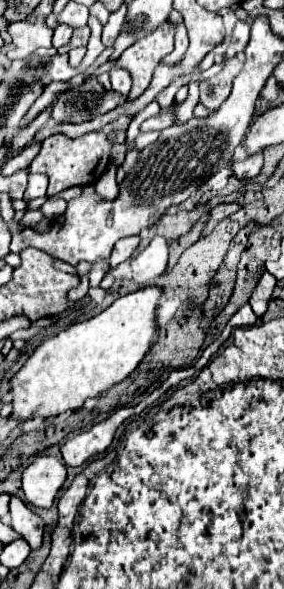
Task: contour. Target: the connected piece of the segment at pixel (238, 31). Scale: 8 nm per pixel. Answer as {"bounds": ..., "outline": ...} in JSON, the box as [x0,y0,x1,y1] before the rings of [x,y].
{"bounds":[224,20,250,60],"outline":[[[238,20],[236,26],[234,26],[234,30],[232,30],[232,36],[230,36],[230,42],[228,42],[224,58],[228,60],[228,58],[236,56],[240,50],[244,50],[246,44],[248,44],[248,36],[250,36],[250,26],[246,22]]]}

